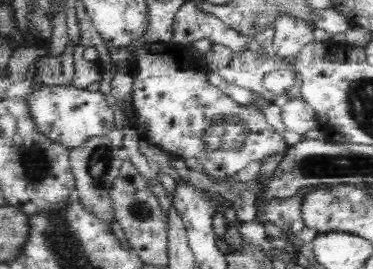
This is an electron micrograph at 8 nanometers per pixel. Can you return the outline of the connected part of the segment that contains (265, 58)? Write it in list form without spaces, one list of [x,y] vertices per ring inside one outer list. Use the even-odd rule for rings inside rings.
[[[248,50],[234,54],[228,66],[219,68],[216,72],[229,83],[262,94],[279,107],[285,105],[290,97],[300,97],[301,94],[300,80],[294,70],[294,62],[288,58],[279,58],[275,51]],[[276,70],[286,70],[294,76],[294,84],[290,86],[290,90],[278,94],[266,88],[264,84],[266,74]]]

